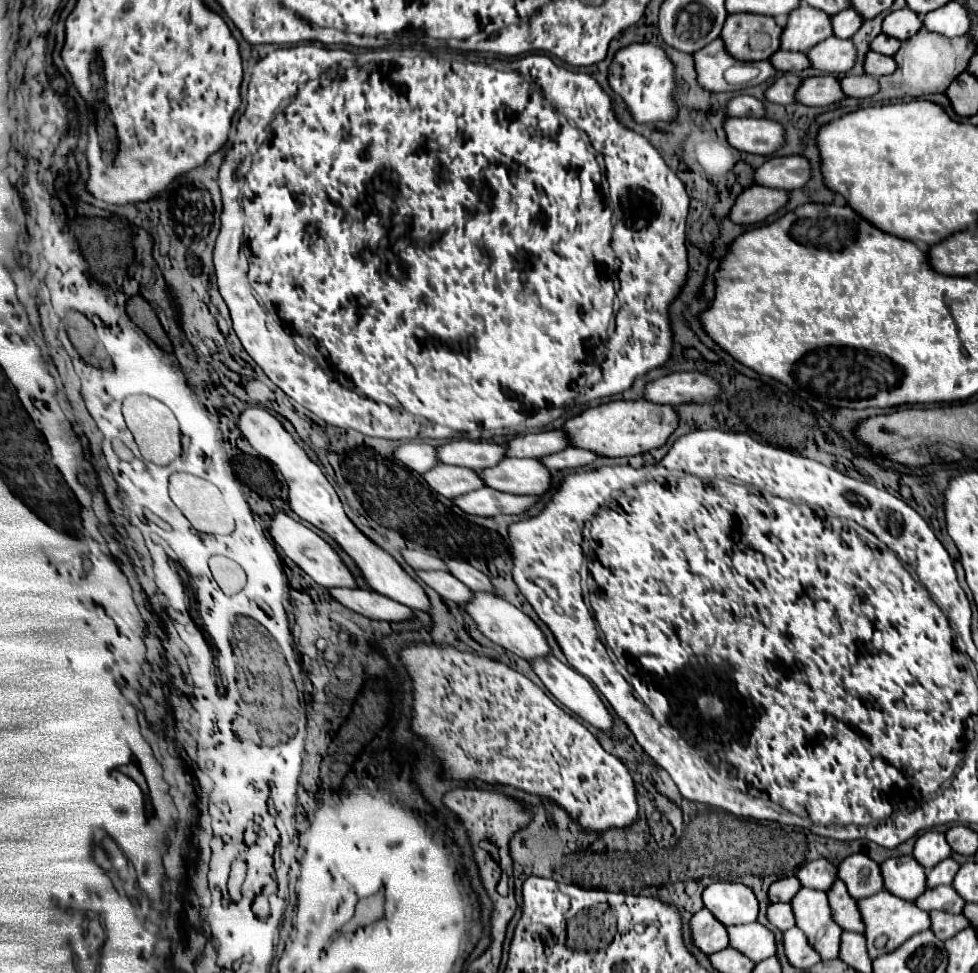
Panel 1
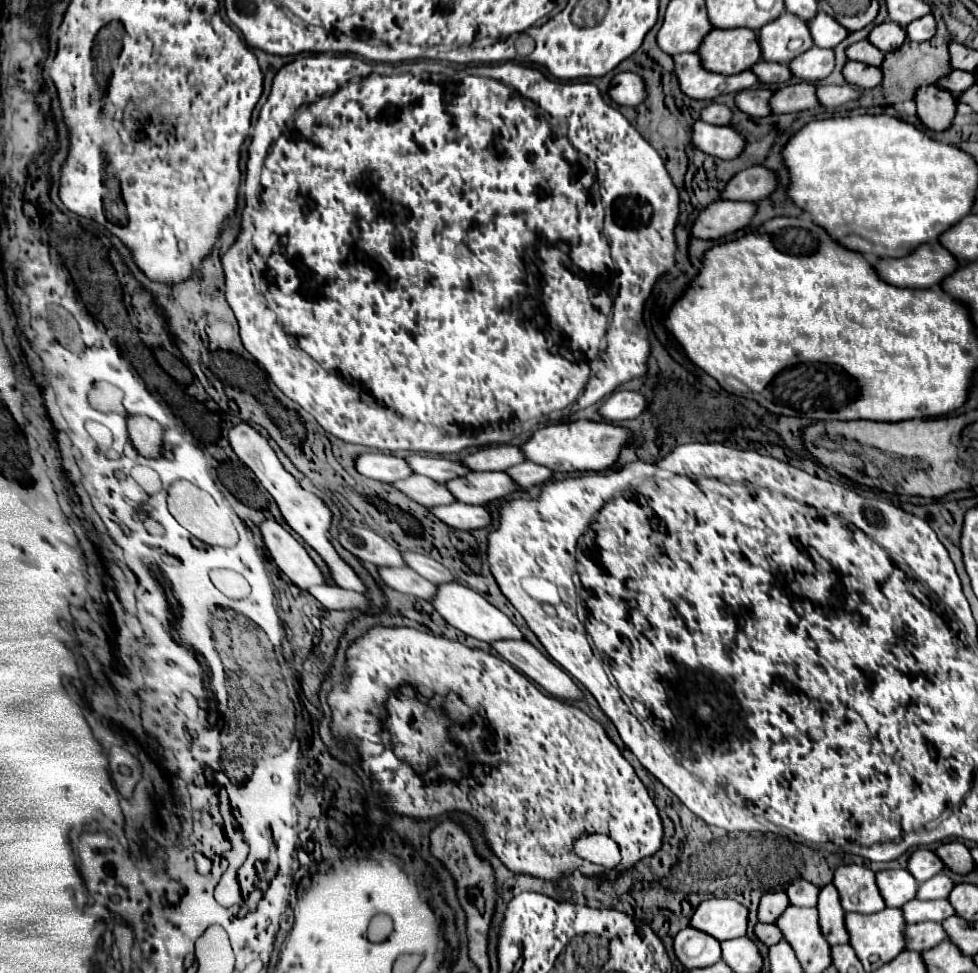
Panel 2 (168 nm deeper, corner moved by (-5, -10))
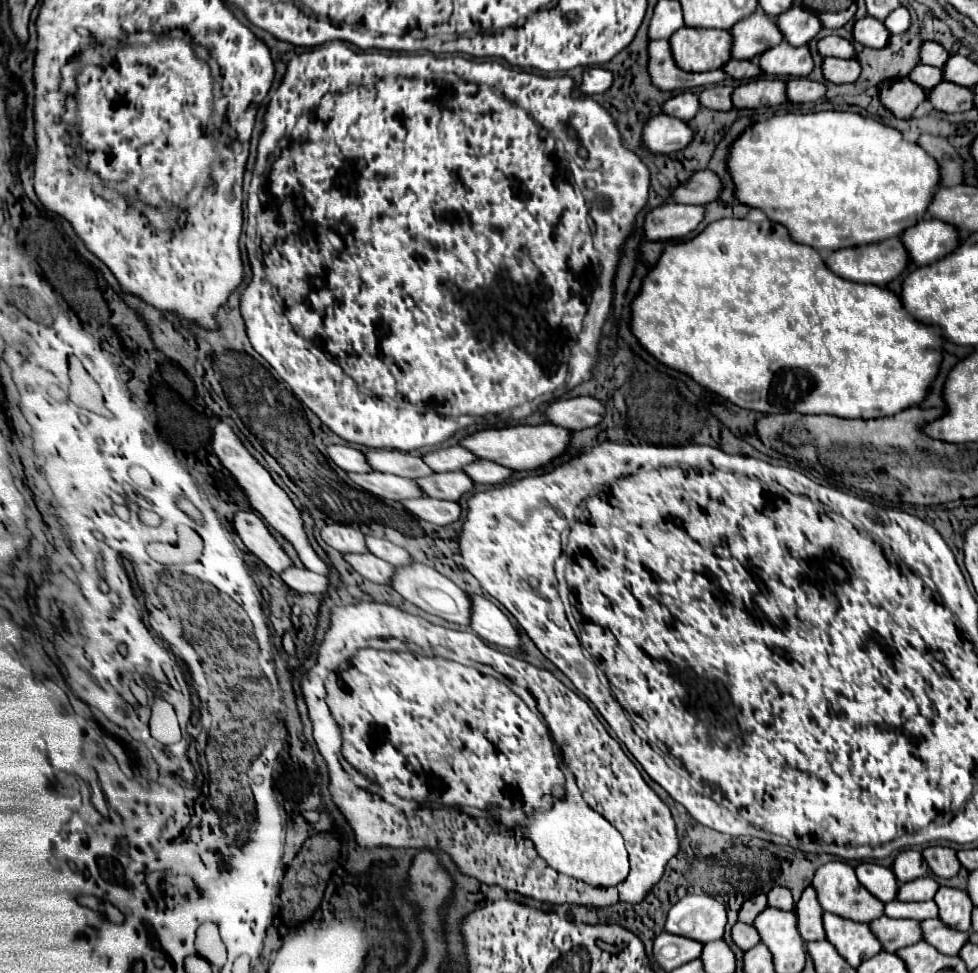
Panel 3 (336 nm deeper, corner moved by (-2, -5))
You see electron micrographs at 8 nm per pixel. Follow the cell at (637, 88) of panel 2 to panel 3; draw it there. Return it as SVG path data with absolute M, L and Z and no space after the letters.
M587 68L583 72L583 80L581 84L577 86L577 92L579 94L585 94L585 96L593 96L593 94L599 94L599 92L605 92L607 88L611 88L611 82L613 82L613 74L603 70L603 68Z

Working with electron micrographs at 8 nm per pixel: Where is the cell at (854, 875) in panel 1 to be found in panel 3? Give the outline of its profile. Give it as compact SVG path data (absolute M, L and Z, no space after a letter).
M829 862L829 864L821 866L815 872L815 878L813 878L811 886L815 888L817 900L819 900L819 904L825 912L837 914L837 916L853 920L853 922L871 922L871 920L883 916L883 902L877 900L871 892L867 892L859 884L859 880L855 880L855 870L849 864Z

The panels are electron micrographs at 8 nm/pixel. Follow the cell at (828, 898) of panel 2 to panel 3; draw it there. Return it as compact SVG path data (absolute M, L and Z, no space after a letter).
M809 886L803 890L801 900L797 902L797 924L799 924L799 934L803 936L805 942L825 940L821 918L823 918L823 910L815 898L813 886Z

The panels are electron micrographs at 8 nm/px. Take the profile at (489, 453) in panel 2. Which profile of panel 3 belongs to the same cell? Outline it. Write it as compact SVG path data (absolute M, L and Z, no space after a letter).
M451 446L451 448L439 448L433 452L427 452L421 456L427 466L433 472L451 472L451 470L459 470L465 464L471 464L475 460L475 456L463 448Z

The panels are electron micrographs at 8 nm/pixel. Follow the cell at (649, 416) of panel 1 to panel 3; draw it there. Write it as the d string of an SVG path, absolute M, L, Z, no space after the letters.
M541 424L541 426L509 426L509 428L489 428L489 430L481 430L475 432L463 440L459 440L461 448L467 448L473 456L477 456L479 460L493 460L503 464L505 468L511 470L535 470L539 466L545 466L547 462L551 462L553 458L561 456L571 440L571 432L559 426L551 426L551 424Z

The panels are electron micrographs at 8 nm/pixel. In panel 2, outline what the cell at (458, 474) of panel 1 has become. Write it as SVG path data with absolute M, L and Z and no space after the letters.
M412 475L404 481L394 483L400 491L404 491L408 497L414 501L426 505L426 507L436 507L436 505L450 505L454 503L454 495L446 489L444 483L438 481L428 481L426 477Z

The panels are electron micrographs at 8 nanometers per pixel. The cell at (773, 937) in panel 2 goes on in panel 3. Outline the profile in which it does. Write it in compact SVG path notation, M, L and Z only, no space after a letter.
M737 922L733 926L733 930L731 930L731 940L733 940L733 944L737 944L745 952L745 950L753 948L759 942L759 934L757 934L757 930L753 926Z

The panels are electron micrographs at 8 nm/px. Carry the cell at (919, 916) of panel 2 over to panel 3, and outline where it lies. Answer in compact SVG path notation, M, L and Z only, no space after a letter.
M933 900L929 902L887 902L885 904L885 916L895 916L895 918L909 918L909 920L927 920L927 918L937 918L937 904Z

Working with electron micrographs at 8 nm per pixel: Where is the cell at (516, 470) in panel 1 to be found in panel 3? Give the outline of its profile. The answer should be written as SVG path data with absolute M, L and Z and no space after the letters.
M443 472L443 474L431 474L415 480L419 490L425 496L441 498L441 500L459 500L461 494L469 492L473 488L473 482L463 472Z

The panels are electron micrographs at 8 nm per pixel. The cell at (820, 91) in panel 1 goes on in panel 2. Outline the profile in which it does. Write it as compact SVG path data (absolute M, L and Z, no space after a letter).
M796 83L778 89L770 101L772 113L798 113L818 107L818 95L814 93L816 85Z

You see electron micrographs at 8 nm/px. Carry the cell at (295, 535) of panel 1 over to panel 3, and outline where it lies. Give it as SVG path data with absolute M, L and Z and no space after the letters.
M235 512L233 528L239 534L241 542L255 554L261 562L265 562L273 572L283 572L285 568L293 566L289 556L277 544L277 540L267 530L265 522L253 512Z

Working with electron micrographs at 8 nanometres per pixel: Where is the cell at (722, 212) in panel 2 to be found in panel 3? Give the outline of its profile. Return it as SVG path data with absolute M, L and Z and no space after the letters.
M663 204L647 212L643 222L643 234L647 240L681 238L697 230L703 220L703 206Z

